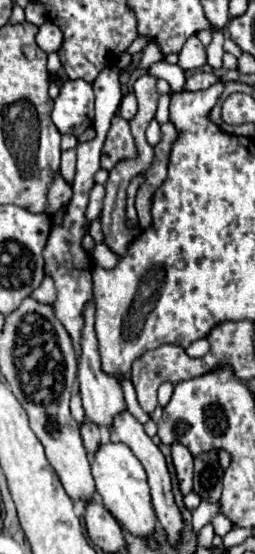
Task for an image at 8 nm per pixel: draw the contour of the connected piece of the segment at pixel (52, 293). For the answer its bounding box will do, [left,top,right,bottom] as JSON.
[32,275,56,305]

